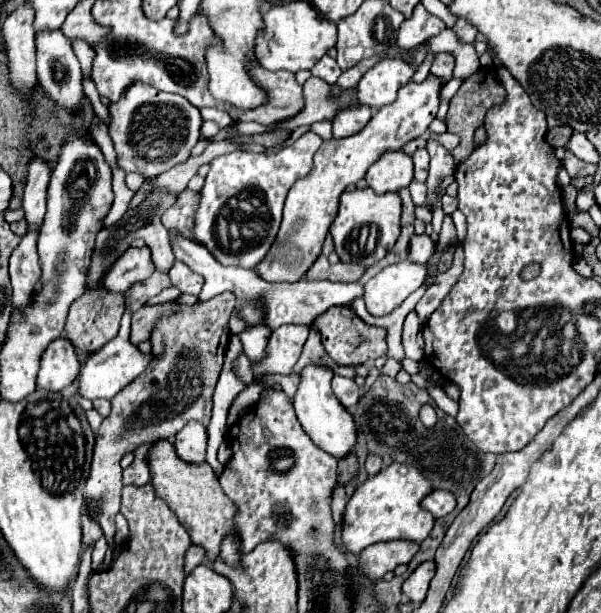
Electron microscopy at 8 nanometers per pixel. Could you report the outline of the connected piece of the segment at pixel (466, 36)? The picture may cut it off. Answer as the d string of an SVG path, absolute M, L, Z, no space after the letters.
M456 20L456 24L454 24L452 30L456 32L460 44L474 44L474 38L478 34L478 30L472 24L468 24L466 20Z

